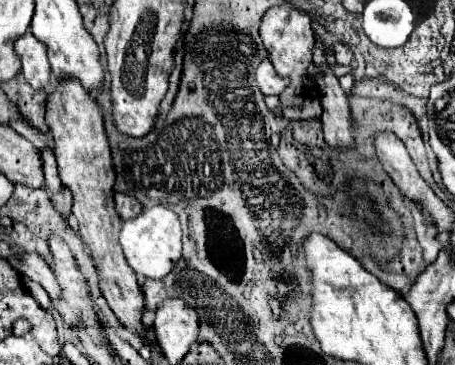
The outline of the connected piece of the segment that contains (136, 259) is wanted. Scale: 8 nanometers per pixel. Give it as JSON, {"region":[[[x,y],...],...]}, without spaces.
{"region":[[[155,205],[151,209],[143,209],[137,217],[121,223],[121,247],[127,257],[127,263],[137,273],[139,279],[163,279],[177,259],[181,257],[181,223],[179,217],[163,207]]]}

